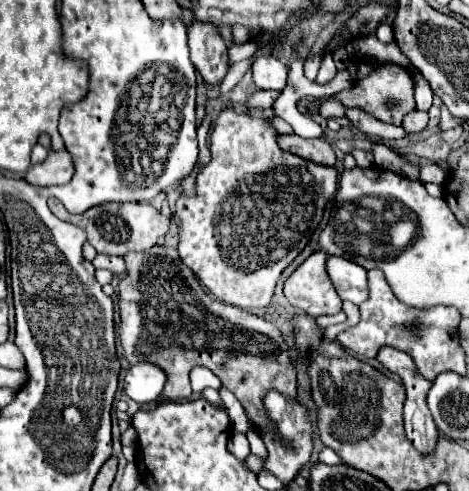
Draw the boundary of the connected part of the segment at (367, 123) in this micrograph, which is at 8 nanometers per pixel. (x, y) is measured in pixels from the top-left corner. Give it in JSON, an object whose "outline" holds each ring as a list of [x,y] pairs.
{"outline":[[[347,108],[345,110],[347,120],[361,132],[369,134],[369,136],[379,136],[379,138],[403,138],[405,130],[401,126],[393,126],[393,124],[385,124],[377,118],[373,118],[371,114],[367,114],[365,110],[359,108]]]}

